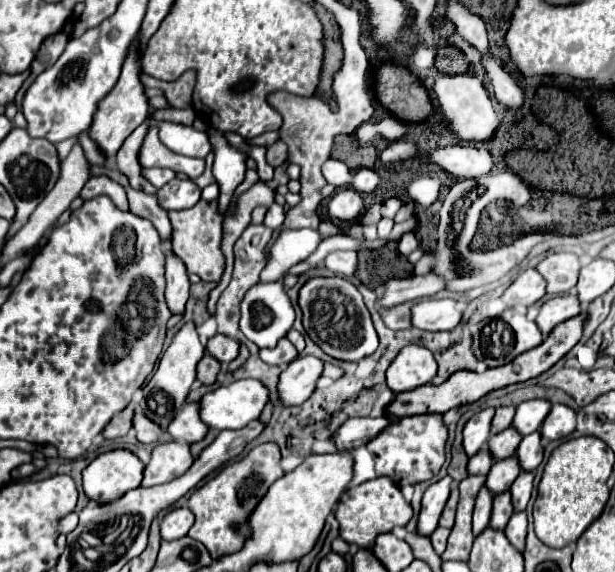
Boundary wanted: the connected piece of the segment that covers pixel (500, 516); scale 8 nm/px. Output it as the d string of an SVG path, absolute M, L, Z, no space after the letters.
M509 491L507 493L501 493L493 499L493 513L491 513L491 527L495 531L503 531L507 521L511 519L513 515L513 505L511 505L511 495Z

